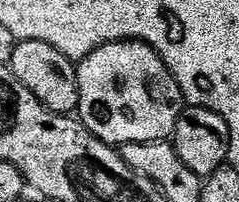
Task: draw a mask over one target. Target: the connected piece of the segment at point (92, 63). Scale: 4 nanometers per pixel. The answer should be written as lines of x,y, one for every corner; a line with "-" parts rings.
142,41
101,45
77,62
77,67
80,87
77,116
92,136
115,147
173,138
184,98
176,79
151,45

